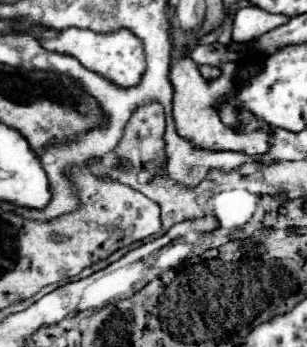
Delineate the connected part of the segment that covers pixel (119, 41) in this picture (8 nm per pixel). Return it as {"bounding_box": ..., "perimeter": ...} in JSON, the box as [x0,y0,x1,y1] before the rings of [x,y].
{"bounding_box":[30,24,146,88],"perimeter":[[[34,24],[30,28],[30,34],[40,42],[40,46],[48,52],[56,52],[56,54],[66,54],[66,56],[74,56],[84,68],[104,76],[106,80],[110,80],[112,84],[116,84],[118,88],[132,88],[136,86],[144,72],[146,72],[146,52],[144,52],[144,44],[142,40],[130,32],[128,28],[118,28],[114,32],[92,32],[86,28],[64,28],[64,30],[54,30],[54,28],[46,28],[40,24]]]}

